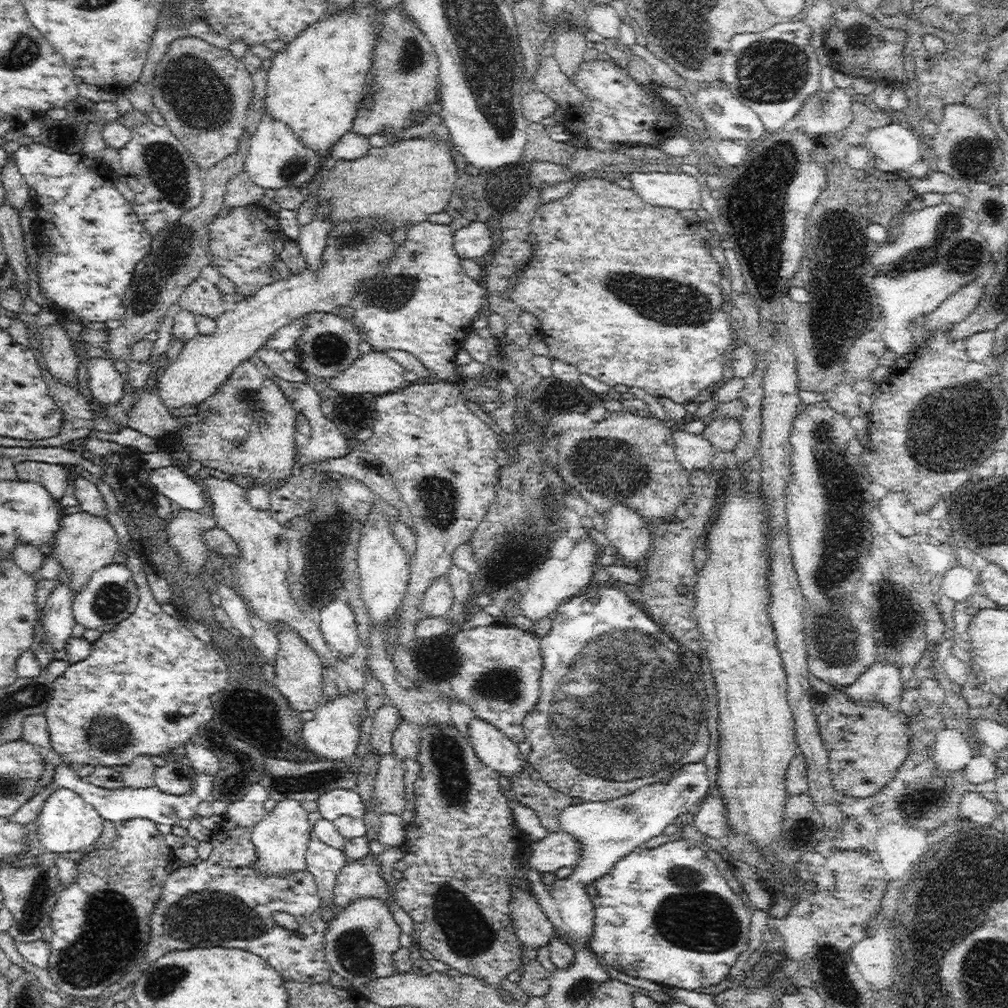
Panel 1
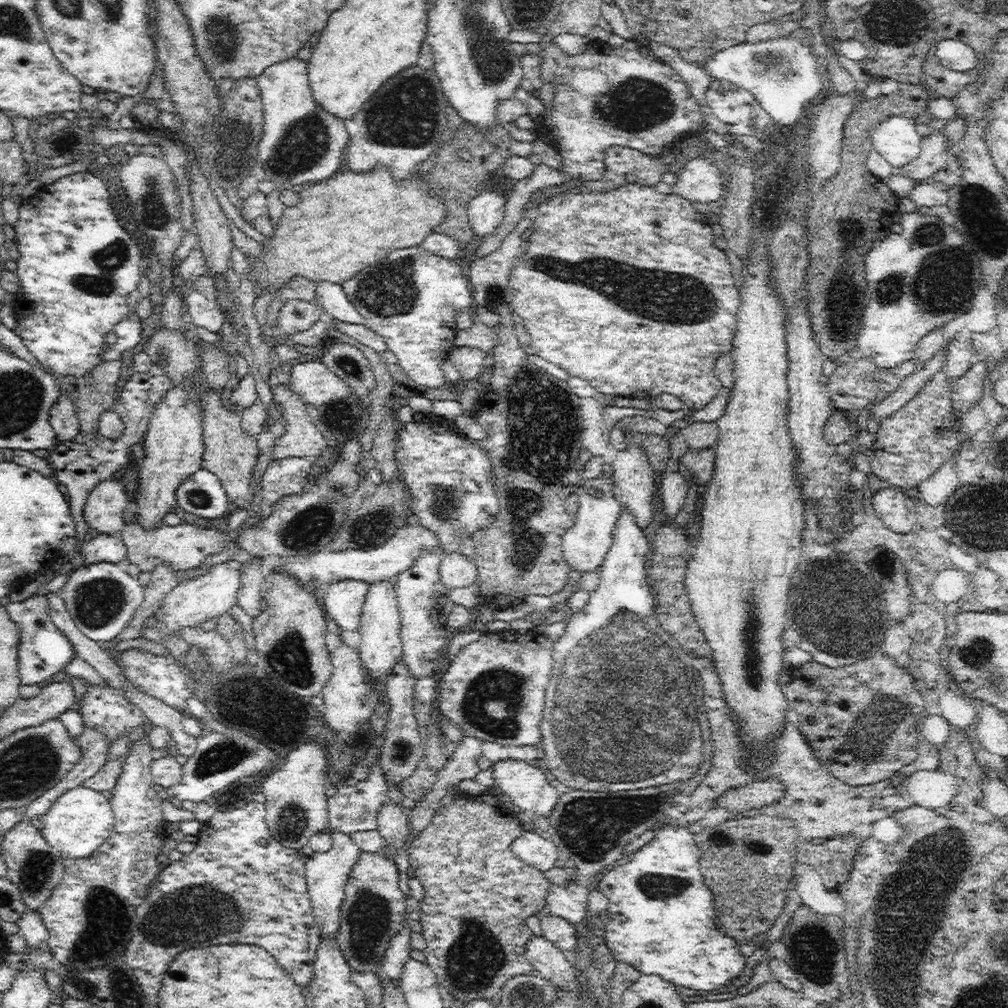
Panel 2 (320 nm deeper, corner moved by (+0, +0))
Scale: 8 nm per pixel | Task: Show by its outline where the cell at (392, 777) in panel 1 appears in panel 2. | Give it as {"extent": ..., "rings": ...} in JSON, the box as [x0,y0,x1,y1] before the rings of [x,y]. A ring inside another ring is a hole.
{"extent":[377,800,413,854],"rings":[[[390,800],[378,810],[377,829],[385,838],[385,844],[393,846],[396,854],[404,852],[404,844],[413,836],[408,826],[409,815],[402,805]]]}

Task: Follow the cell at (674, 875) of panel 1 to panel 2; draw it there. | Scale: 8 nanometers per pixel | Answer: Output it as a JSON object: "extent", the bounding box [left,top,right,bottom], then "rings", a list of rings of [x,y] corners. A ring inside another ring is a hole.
{"extent":[597,824,746,992],"rings":[[[669,824],[656,828],[632,860],[603,874],[597,890],[608,898],[609,921],[601,926],[605,931],[604,942],[616,961],[634,966],[641,974],[660,976],[676,986],[711,992],[739,976],[745,968],[746,958],[740,953],[736,939],[713,925],[716,903],[712,892],[704,886],[700,849],[693,835],[688,827]]]}

